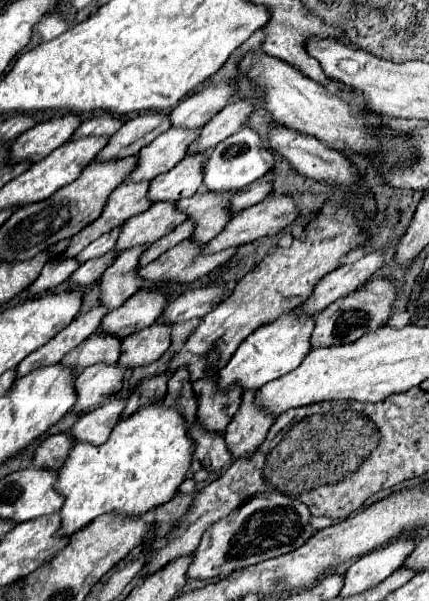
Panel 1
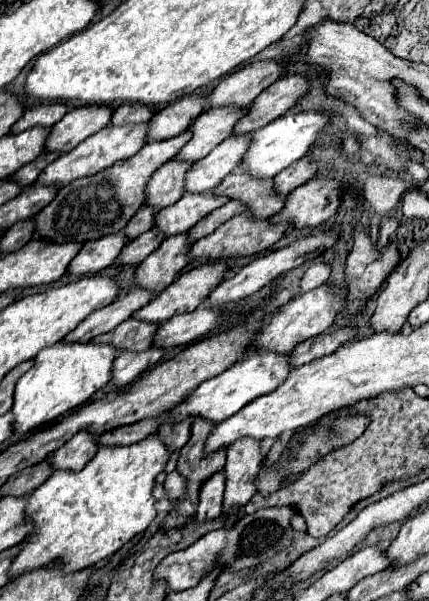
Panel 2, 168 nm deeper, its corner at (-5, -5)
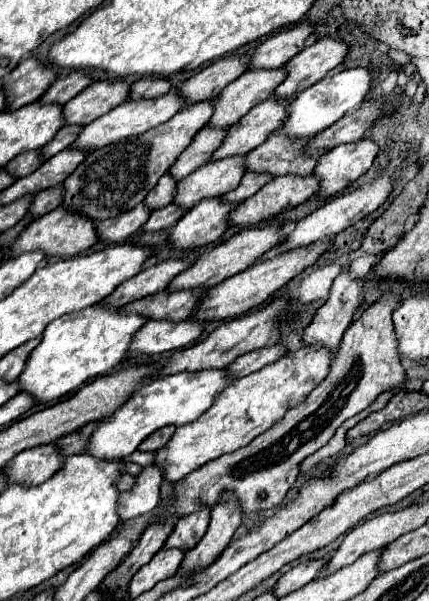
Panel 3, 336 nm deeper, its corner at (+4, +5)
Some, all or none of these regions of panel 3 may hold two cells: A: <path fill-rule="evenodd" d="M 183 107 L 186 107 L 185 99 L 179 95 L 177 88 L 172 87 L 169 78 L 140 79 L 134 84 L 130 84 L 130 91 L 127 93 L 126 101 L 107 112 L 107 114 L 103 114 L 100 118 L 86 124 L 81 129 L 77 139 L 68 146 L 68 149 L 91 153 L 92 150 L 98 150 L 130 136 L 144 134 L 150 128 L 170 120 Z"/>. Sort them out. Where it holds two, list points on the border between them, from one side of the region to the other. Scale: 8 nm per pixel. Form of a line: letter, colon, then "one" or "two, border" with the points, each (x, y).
A: two, border (172, 88), (155, 98), (140, 98), (126, 101)

